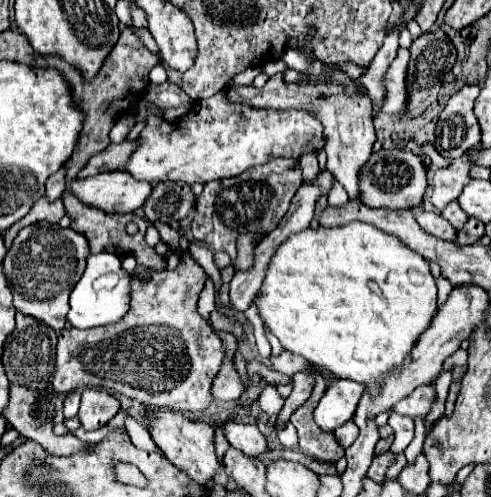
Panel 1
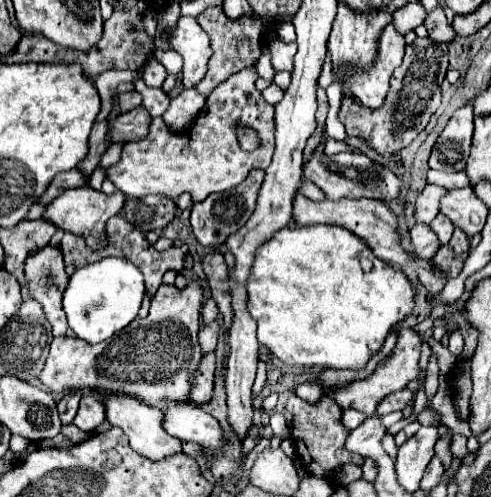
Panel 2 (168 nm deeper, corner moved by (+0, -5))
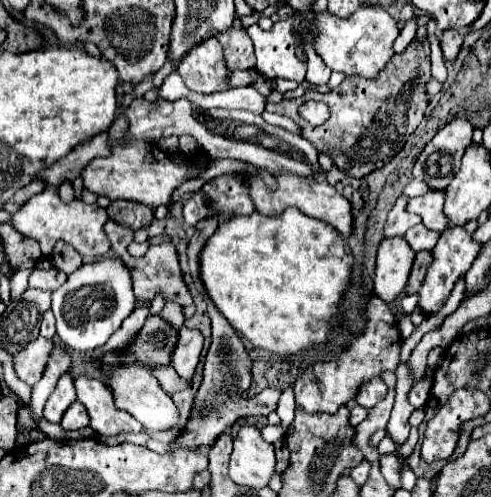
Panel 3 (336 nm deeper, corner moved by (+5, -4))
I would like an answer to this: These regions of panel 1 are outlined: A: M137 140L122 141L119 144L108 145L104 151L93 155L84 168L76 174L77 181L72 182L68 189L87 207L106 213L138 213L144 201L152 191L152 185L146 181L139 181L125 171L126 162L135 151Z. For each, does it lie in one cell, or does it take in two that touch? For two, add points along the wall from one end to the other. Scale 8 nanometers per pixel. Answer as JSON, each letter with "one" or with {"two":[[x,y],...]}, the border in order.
{"A":{"two":[[124,170],[97,172],[77,180]]}}

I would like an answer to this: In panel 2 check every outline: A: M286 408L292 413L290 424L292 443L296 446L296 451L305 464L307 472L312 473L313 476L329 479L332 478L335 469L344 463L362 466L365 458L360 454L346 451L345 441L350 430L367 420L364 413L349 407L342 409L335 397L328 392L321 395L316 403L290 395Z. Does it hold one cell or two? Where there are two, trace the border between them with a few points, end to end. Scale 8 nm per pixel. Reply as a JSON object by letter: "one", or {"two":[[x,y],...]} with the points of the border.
{"A":{"two":[[342,409],[340,423],[348,431]]}}

